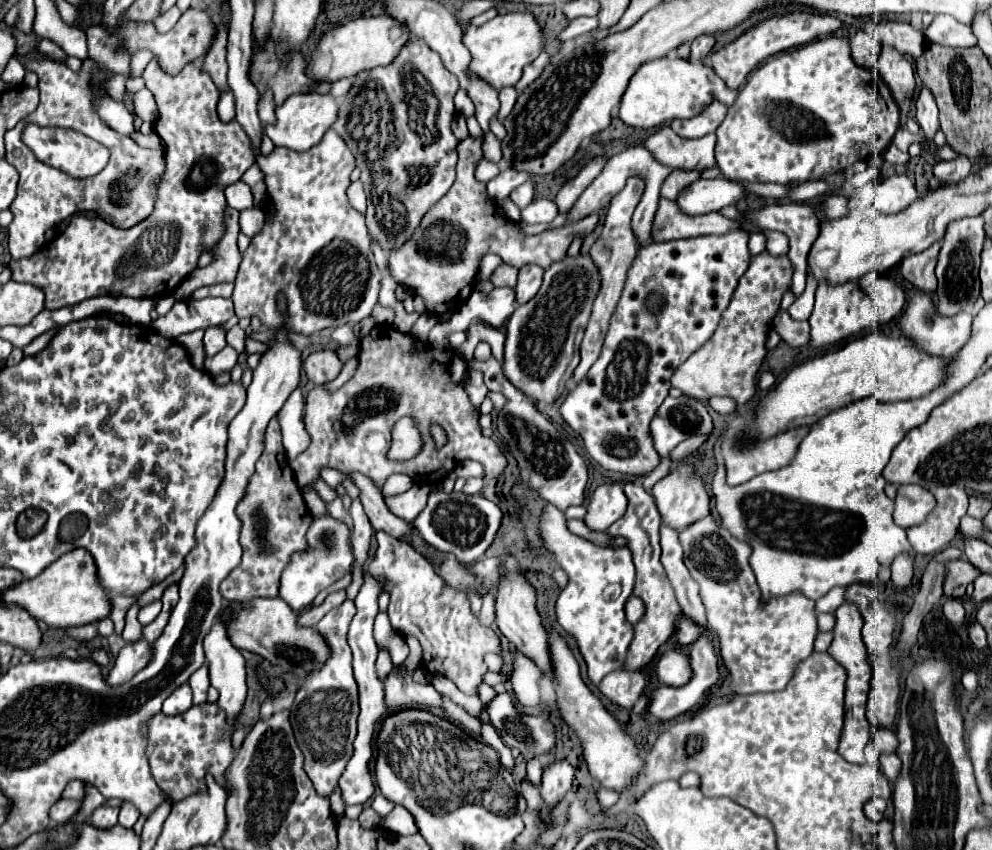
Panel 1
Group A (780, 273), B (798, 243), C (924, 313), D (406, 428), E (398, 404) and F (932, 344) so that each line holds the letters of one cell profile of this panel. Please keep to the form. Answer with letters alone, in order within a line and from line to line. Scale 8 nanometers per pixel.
A
B
C F
D
E

